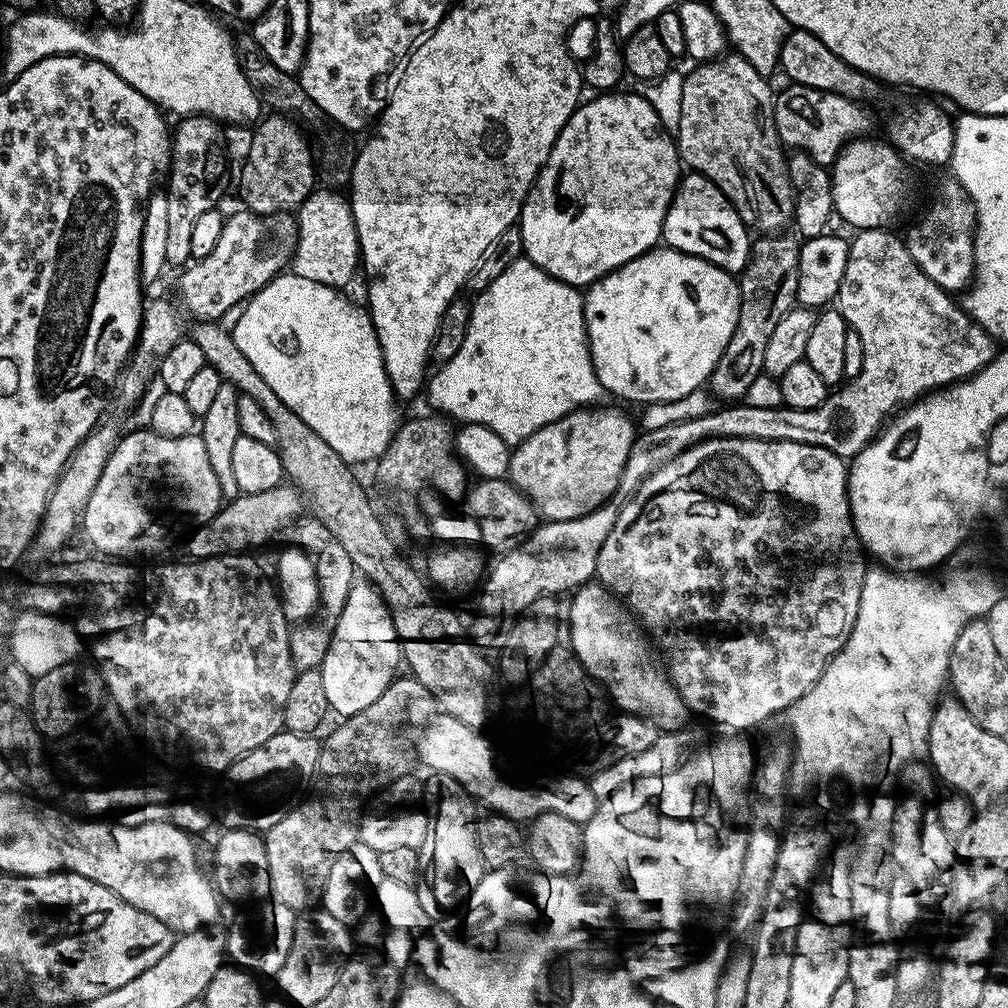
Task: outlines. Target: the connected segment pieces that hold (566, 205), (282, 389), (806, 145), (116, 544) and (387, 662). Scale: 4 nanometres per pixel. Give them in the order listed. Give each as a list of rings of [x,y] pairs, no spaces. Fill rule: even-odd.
[[[620,91],[585,99],[566,126],[562,126],[524,199],[518,221],[526,259],[546,270],[546,274],[581,290],[661,243],[666,210],[682,175],[680,150],[662,126],[662,118],[654,114],[654,106],[635,91]]]
[[[285,270],[266,282],[266,286],[262,286],[262,290],[254,293],[252,299],[239,309],[240,317],[236,325],[231,326],[230,333],[235,345],[278,398],[294,414],[298,414],[302,422],[306,422],[340,458],[351,466],[358,466],[367,460],[379,461],[390,446],[398,429],[398,397],[390,386],[382,346],[367,307],[360,305],[359,308],[343,295],[343,291]]]
[[[789,83],[787,87],[781,92],[779,89],[774,96],[776,132],[785,149],[805,152],[814,162],[832,166],[845,145],[871,133],[868,131],[872,128],[872,116],[861,101],[801,84]]]
[[[151,430],[129,431],[121,435],[116,442],[116,449],[110,454],[106,466],[102,470],[102,478],[98,478],[98,486],[94,486],[94,494],[90,494],[90,502],[86,502],[86,510],[82,517],[82,532],[88,535],[88,540],[97,548],[97,553],[108,558],[136,558],[132,556],[152,556],[160,552],[176,535],[187,533],[196,527],[197,524],[205,524],[222,507],[222,497],[218,478],[214,478],[214,469],[210,466],[210,457],[206,454],[206,446],[202,446],[202,438],[199,434],[183,436],[182,438],[166,438],[162,434]]]
[[[358,574],[351,582],[346,604],[332,630],[331,644],[319,667],[329,709],[342,718],[366,710],[394,680],[401,662],[401,641],[390,611],[375,585]]]

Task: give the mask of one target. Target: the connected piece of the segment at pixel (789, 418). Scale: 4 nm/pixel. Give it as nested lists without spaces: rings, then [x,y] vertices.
[[[887,227],[866,228],[857,231],[855,233],[856,237],[851,237],[848,246],[846,274],[842,274],[840,289],[834,301],[835,307],[839,308],[842,318],[847,322],[849,329],[858,334],[858,342],[862,342],[862,346],[864,347],[862,370],[857,376],[851,377],[847,382],[841,383],[835,390],[829,391],[826,402],[822,402],[822,406],[818,406],[814,410],[794,410],[787,406],[757,407],[750,406],[745,402],[732,402],[727,406],[717,407],[715,411],[702,414],[701,417],[694,418],[690,421],[682,421],[676,425],[659,427],[658,430],[641,431],[637,435],[635,442],[632,443],[632,453],[628,455],[626,466],[620,475],[619,495],[624,498],[631,496],[632,493],[636,492],[642,486],[642,482],[646,482],[646,478],[650,478],[650,474],[654,474],[666,462],[670,462],[686,449],[693,448],[700,441],[713,440],[714,438],[754,438],[755,440],[765,440],[766,442],[802,442],[806,446],[822,446],[826,450],[833,452],[836,456],[851,458],[859,454],[871,440],[875,440],[880,435],[882,429],[885,427],[886,421],[893,414],[901,411],[907,405],[915,404],[920,397],[927,396],[930,392],[947,388],[955,384],[957,380],[966,380],[978,370],[986,367],[996,356],[998,351],[997,341],[993,340],[992,335],[986,330],[982,330],[982,326],[978,326],[978,322],[973,320],[957,301],[955,304],[952,301],[955,299],[949,293],[945,292],[943,288],[940,288],[934,282],[930,282],[930,278],[926,278],[926,274],[922,274],[922,270],[916,265],[914,258],[910,258],[910,250],[904,244],[903,239],[899,235],[895,236],[890,231]]]

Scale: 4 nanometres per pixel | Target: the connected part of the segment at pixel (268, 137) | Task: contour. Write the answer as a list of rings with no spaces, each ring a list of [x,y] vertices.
[[[279,114],[265,115],[263,119],[261,119],[259,123],[257,123],[255,127],[251,129],[252,141],[250,141],[248,144],[248,157],[245,158],[244,165],[242,165],[240,168],[240,196],[242,199],[244,199],[243,207],[247,209],[247,211],[256,212],[259,214],[259,216],[269,216],[270,214],[274,214],[275,212],[295,213],[299,208],[300,204],[303,203],[303,201],[307,199],[309,195],[311,195],[313,189],[317,187],[317,161],[315,159],[312,160],[312,148],[310,145],[308,145],[308,140],[306,137],[304,137],[303,131],[305,132],[305,129],[301,127],[301,125],[297,123],[297,121],[287,116],[281,116]]]

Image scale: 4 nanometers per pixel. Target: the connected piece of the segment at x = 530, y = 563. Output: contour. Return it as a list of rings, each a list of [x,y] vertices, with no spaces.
[[[609,502],[601,508],[594,509],[590,514],[582,514],[578,518],[569,520],[550,520],[541,523],[531,536],[524,539],[523,544],[519,544],[514,550],[497,555],[496,565],[491,565],[486,579],[483,581],[482,589],[484,593],[480,596],[480,608],[485,612],[485,616],[480,616],[470,624],[470,636],[475,645],[480,650],[498,650],[508,637],[508,632],[512,629],[512,621],[523,616],[524,611],[535,602],[540,596],[549,594],[561,594],[560,592],[571,593],[573,590],[589,583],[596,575],[598,566],[598,554],[614,526],[618,522],[620,504]]]

